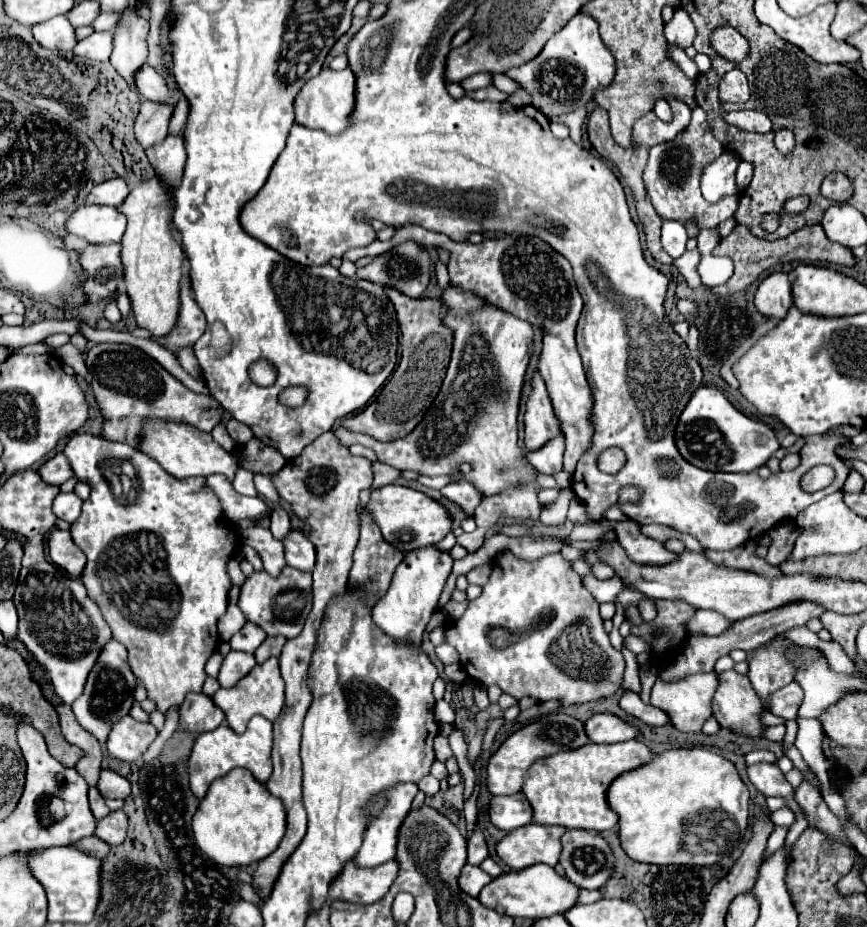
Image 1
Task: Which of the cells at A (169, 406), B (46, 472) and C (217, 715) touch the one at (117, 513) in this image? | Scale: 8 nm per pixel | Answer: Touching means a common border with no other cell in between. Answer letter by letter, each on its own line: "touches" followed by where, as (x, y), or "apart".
A: touches (120, 441)
B: touches (69, 462)
C: touches (186, 695)

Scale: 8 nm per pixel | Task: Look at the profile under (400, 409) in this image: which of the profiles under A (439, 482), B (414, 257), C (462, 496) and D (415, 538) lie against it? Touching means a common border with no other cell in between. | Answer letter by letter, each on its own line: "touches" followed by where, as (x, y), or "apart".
A: apart
B: touches (402, 293)
C: apart
D: apart

